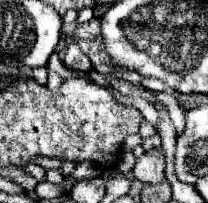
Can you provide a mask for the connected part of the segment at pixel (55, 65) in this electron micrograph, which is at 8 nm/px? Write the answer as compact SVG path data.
M54 52L49 59L48 69L49 71L56 71L56 73L58 73L63 80L73 77L73 75L70 75L70 73L66 71L63 62L59 59L59 56L56 52Z

